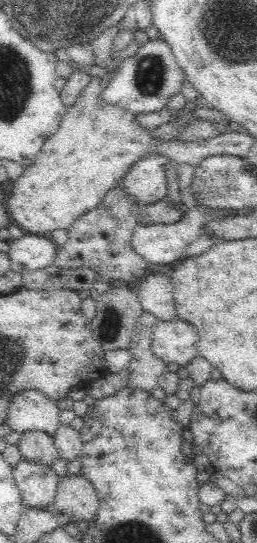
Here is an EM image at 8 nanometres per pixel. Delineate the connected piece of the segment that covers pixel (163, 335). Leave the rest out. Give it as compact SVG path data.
M180 317L158 321L153 328L151 351L166 364L186 366L199 355L199 336L196 327Z

